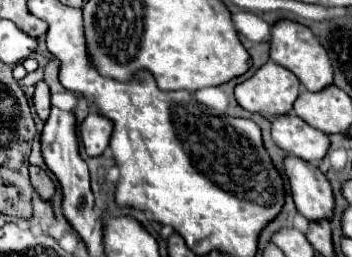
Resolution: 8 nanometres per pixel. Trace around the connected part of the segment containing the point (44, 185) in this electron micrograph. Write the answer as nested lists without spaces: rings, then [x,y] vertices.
[[[29,165],[29,173],[31,173],[31,185],[35,187],[35,191],[45,201],[49,201],[53,197],[53,193],[55,193],[55,185],[53,185],[49,173],[45,169],[41,169],[41,167],[35,167],[35,165]]]

